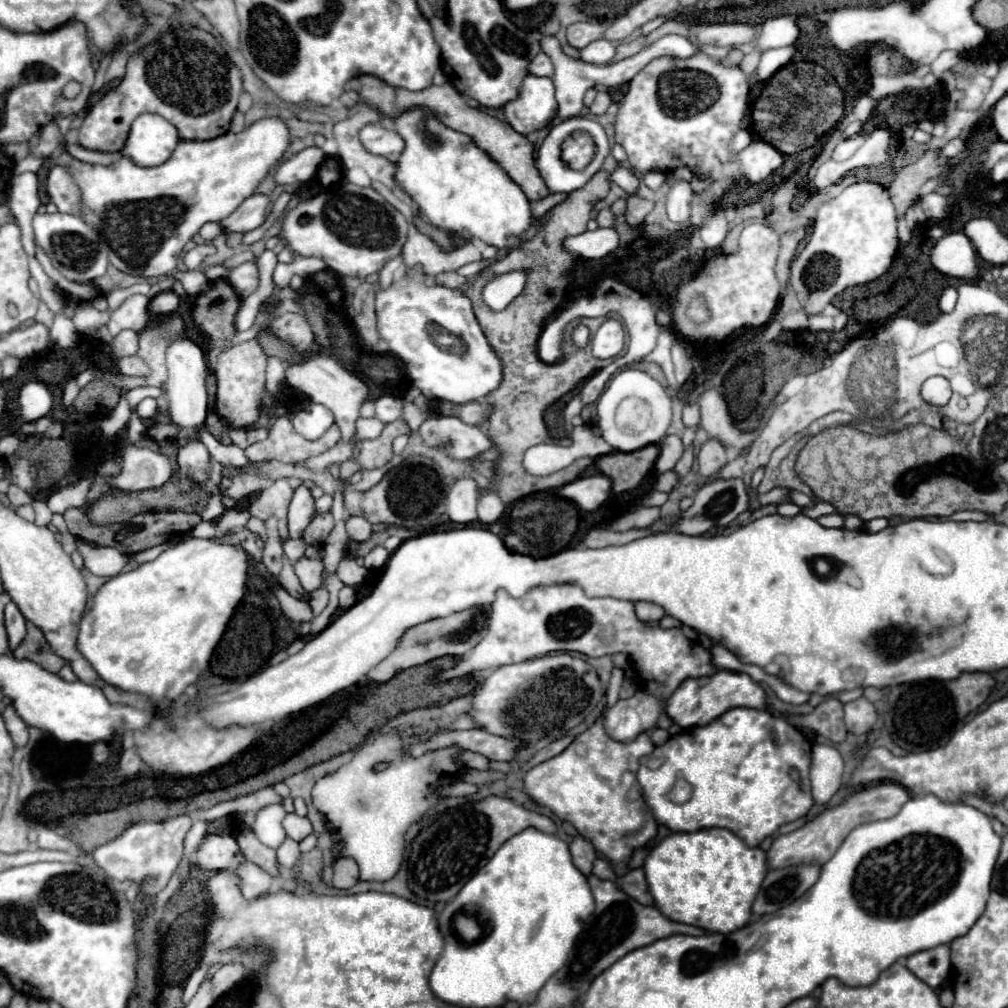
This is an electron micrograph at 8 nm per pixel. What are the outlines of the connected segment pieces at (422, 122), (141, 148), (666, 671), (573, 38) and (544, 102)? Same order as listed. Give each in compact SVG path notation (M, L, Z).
M418 107L382 121L404 139L404 151L396 161L396 183L414 199L428 223L450 233L466 233L498 249L520 245L520 233L532 227L530 203L472 137L446 127L436 115Z
M142 113L132 123L122 153L142 167L156 167L168 161L178 141L180 137L170 121L154 113Z
M548 585L548 587L534 587L522 597L512 597L504 591L498 591L496 601L492 603L492 617L488 635L464 657L458 657L454 667L442 669L434 675L434 681L450 681L464 675L470 675L480 669L492 669L506 663L520 663L526 659L542 657L552 651L578 651L588 657L602 657L602 655L614 655L614 653L626 653L630 659L634 659L634 671L640 679L644 679L644 687L652 689L648 691L654 695L660 703L666 703L670 695L678 689L678 685L686 679L698 679L698 677L710 677L718 669L712 665L712 653L700 645L700 659L694 653L694 643L686 639L680 628L663 629L659 625L650 626L640 621L634 613L632 601L620 601L612 597L600 597L592 599L586 597L586 593L576 585Z
M598 21L598 23L574 23L568 27L568 43L576 49L584 49L590 41L596 41L604 37L604 29L610 25L610 21Z
M526 75L520 83L516 99L504 105L506 121L522 135L548 127L556 117L554 83L550 77Z

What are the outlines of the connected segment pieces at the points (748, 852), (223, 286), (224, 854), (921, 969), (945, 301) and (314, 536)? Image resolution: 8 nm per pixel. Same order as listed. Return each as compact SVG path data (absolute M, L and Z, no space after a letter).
M728 829L670 833L652 847L642 869L656 907L668 919L724 935L748 925L752 901L768 873L766 853L744 845Z
M216 281L206 293L196 297L194 323L210 337L212 347L226 349L230 339L236 335L234 315L238 305L240 299L228 281Z
M208 833L200 841L194 853L194 865L200 871L222 871L222 869L236 871L244 861L246 857L238 847L236 837L230 833L224 833L224 835Z
M940 945L936 949L914 953L906 959L906 967L932 989L938 989L950 973L950 947Z
M954 287L944 289L942 295L940 295L940 299L938 299L938 307L940 307L940 311L942 311L942 313L950 313L950 311L954 311L956 297L958 297L958 293L956 293Z
M324 513L312 519L312 523L308 525L308 529L304 531L304 541L306 545L314 545L314 543L322 543L332 531L332 515Z

